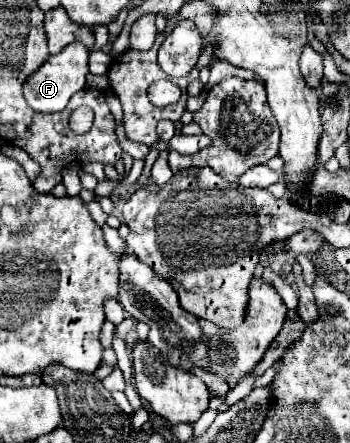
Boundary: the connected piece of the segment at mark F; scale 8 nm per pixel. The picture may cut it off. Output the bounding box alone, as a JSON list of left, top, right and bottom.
[24,44,88,114]

